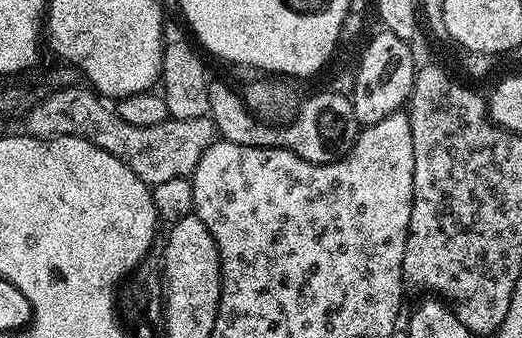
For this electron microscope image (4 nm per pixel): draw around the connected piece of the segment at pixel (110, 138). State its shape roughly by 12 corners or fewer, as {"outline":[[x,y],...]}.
{"outline":[[90,88],[27,110],[28,137],[80,137],[152,187],[190,178],[210,116],[133,127]]}

